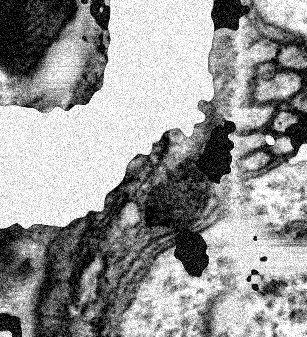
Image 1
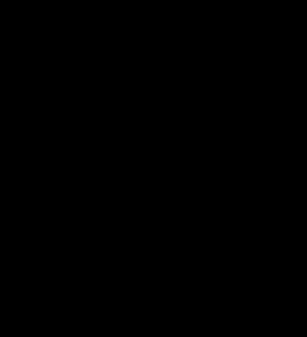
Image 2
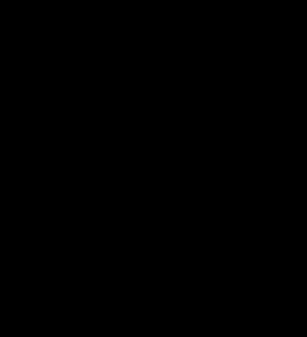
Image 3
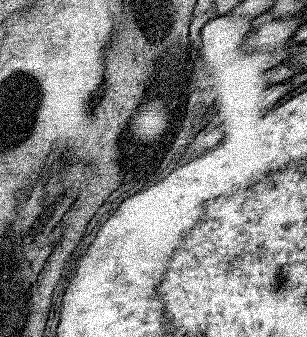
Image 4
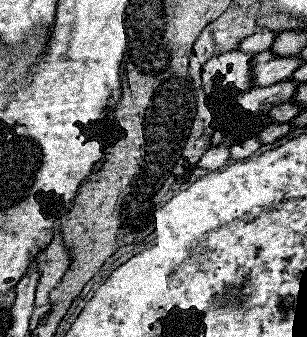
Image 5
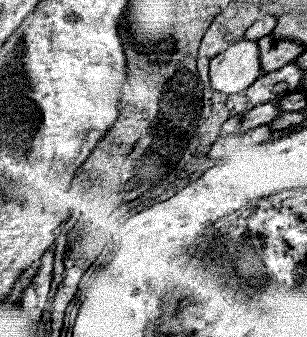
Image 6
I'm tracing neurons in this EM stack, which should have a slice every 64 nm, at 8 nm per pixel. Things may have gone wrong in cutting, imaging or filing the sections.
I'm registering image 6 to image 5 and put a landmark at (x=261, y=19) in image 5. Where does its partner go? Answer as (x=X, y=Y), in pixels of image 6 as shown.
(x=258, y=10)

